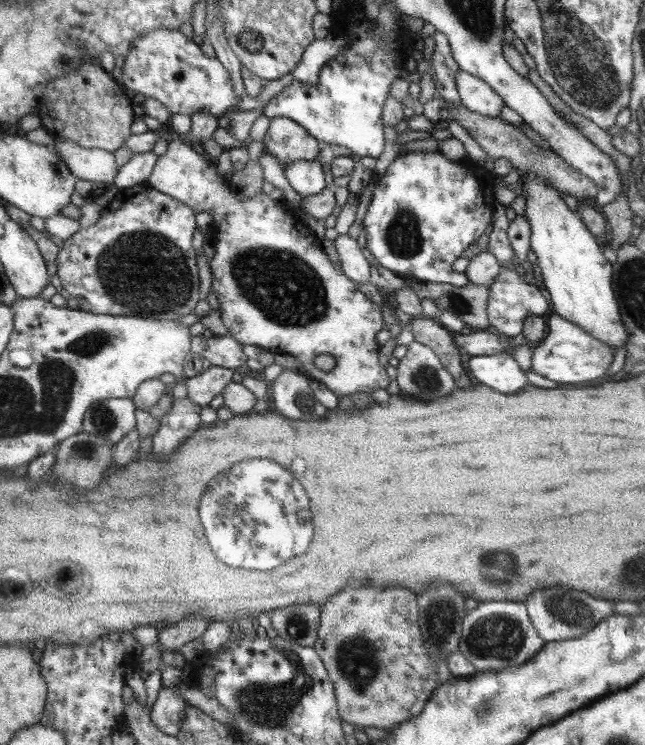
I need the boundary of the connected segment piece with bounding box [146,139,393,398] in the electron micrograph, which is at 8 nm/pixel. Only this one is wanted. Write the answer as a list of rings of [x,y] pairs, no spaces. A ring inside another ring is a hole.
[[[179,139],[173,140],[168,143],[168,150],[158,157],[155,168],[152,174],[146,180],[151,187],[162,191],[162,194],[170,195],[172,198],[177,199],[180,202],[186,203],[186,206],[193,207],[194,211],[209,212],[212,216],[212,228],[211,233],[215,237],[214,243],[214,256],[209,262],[211,267],[211,290],[218,297],[220,303],[221,320],[226,328],[228,328],[231,337],[242,345],[252,344],[252,346],[258,346],[258,348],[269,350],[274,354],[288,354],[293,356],[298,362],[302,363],[303,370],[308,374],[310,379],[316,379],[318,382],[322,382],[324,386],[327,386],[336,396],[342,396],[342,394],[354,394],[357,392],[370,393],[377,388],[383,388],[393,390],[388,387],[390,378],[386,376],[386,368],[380,362],[378,362],[378,350],[380,346],[376,344],[376,334],[384,328],[384,320],[382,320],[382,314],[380,314],[380,306],[374,304],[370,298],[366,298],[358,288],[356,284],[352,282],[352,279],[348,280],[347,276],[344,276],[343,270],[334,268],[334,264],[330,262],[330,258],[324,254],[322,250],[322,244],[318,238],[314,238],[306,226],[300,222],[296,224],[295,216],[292,216],[292,212],[286,212],[284,210],[284,204],[278,204],[276,200],[264,193],[264,191],[258,192],[253,198],[242,197],[242,192],[237,190],[236,187],[232,187],[229,182],[223,181],[220,172],[217,169],[216,163],[212,162],[204,153],[195,149],[192,145],[187,145],[185,142]],[[320,354],[330,354],[336,359],[336,365],[329,371],[322,371],[314,365],[314,358],[320,356]]]

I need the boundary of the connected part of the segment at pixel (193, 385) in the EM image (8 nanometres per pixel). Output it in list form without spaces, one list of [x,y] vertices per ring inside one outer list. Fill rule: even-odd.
[[[212,365],[208,370],[187,379],[187,397],[201,408],[209,406],[210,401],[216,398],[232,382],[235,370]]]

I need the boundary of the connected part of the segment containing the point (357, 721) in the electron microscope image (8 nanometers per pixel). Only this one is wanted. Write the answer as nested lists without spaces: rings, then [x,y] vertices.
[[[346,588],[342,594],[329,598],[321,607],[320,628],[313,646],[324,660],[329,679],[338,698],[338,712],[342,720],[355,727],[392,729],[412,717],[417,717],[429,698],[437,690],[438,673],[425,647],[421,632],[420,612],[416,596],[406,588]]]

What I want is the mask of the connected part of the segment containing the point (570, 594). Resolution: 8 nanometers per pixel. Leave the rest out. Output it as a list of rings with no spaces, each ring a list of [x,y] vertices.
[[[566,586],[536,590],[534,594],[530,594],[528,602],[525,603],[537,634],[545,638],[547,643],[585,636],[602,619],[615,613],[613,612],[612,602],[609,600],[592,598],[584,592],[578,592],[578,590],[572,590],[572,588],[566,588]]]

